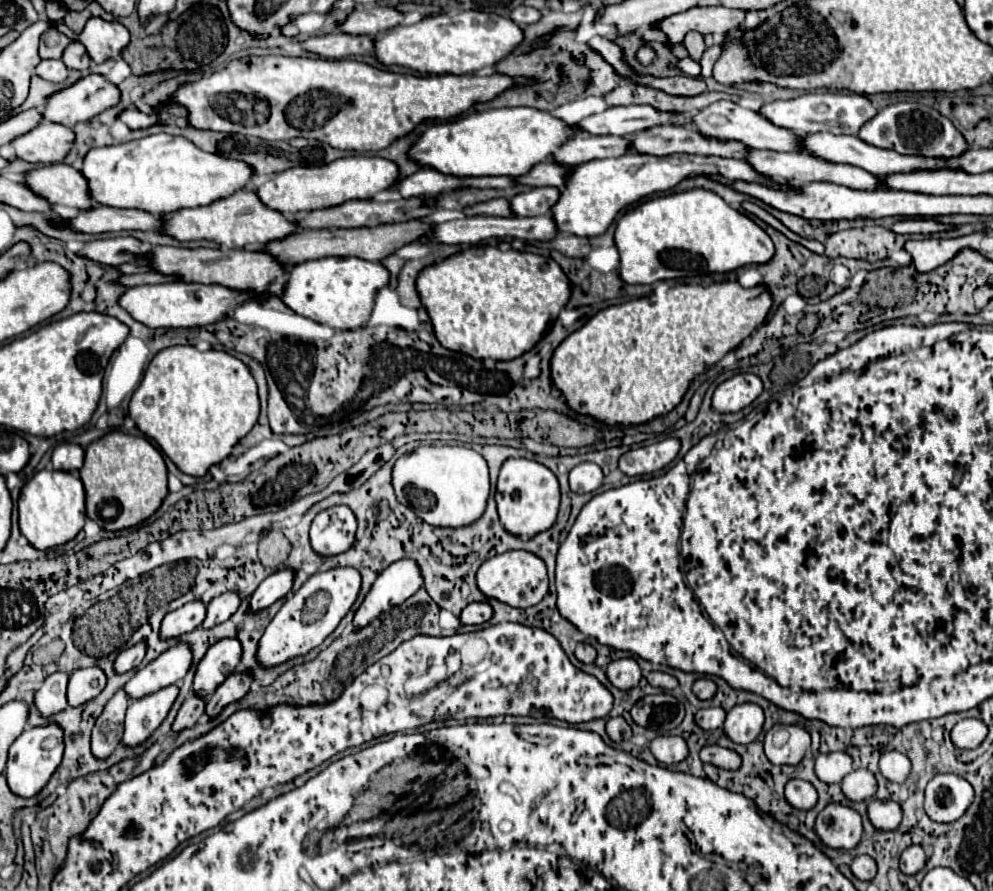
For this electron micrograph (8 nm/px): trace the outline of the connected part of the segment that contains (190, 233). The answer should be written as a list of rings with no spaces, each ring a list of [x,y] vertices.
[[[234,192],[228,198],[214,200],[208,206],[198,208],[182,208],[170,214],[160,216],[160,234],[166,234],[176,240],[212,240],[228,248],[248,248],[262,246],[272,240],[280,240],[290,232],[296,232],[296,222],[284,218],[276,210],[266,210],[262,202],[258,202],[256,192]]]

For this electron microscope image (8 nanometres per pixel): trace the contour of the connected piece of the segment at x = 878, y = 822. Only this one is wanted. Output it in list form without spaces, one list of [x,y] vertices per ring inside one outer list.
[[[872,798],[868,802],[868,818],[878,830],[896,830],[902,820],[902,808],[894,800]]]

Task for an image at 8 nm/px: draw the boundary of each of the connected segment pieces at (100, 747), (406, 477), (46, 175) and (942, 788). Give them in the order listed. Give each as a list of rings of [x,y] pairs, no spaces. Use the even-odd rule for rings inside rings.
[[[118,690],[104,706],[104,712],[100,714],[92,730],[92,754],[96,758],[110,756],[110,752],[120,744],[128,702],[128,694],[124,690]]]
[[[418,446],[414,452],[400,456],[392,468],[392,488],[396,500],[412,508],[432,526],[458,528],[478,520],[490,494],[486,460],[464,446]]]
[[[50,164],[24,174],[24,184],[50,204],[72,206],[78,210],[90,208],[86,194],[86,178],[68,164]]]
[[[936,774],[926,786],[924,810],[934,822],[954,822],[974,800],[968,780],[958,774]]]

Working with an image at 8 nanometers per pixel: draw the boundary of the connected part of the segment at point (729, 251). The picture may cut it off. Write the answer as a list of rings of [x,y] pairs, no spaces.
[[[704,188],[658,196],[628,210],[616,224],[614,242],[620,254],[618,274],[626,284],[730,272],[774,256],[774,244],[758,224]]]

